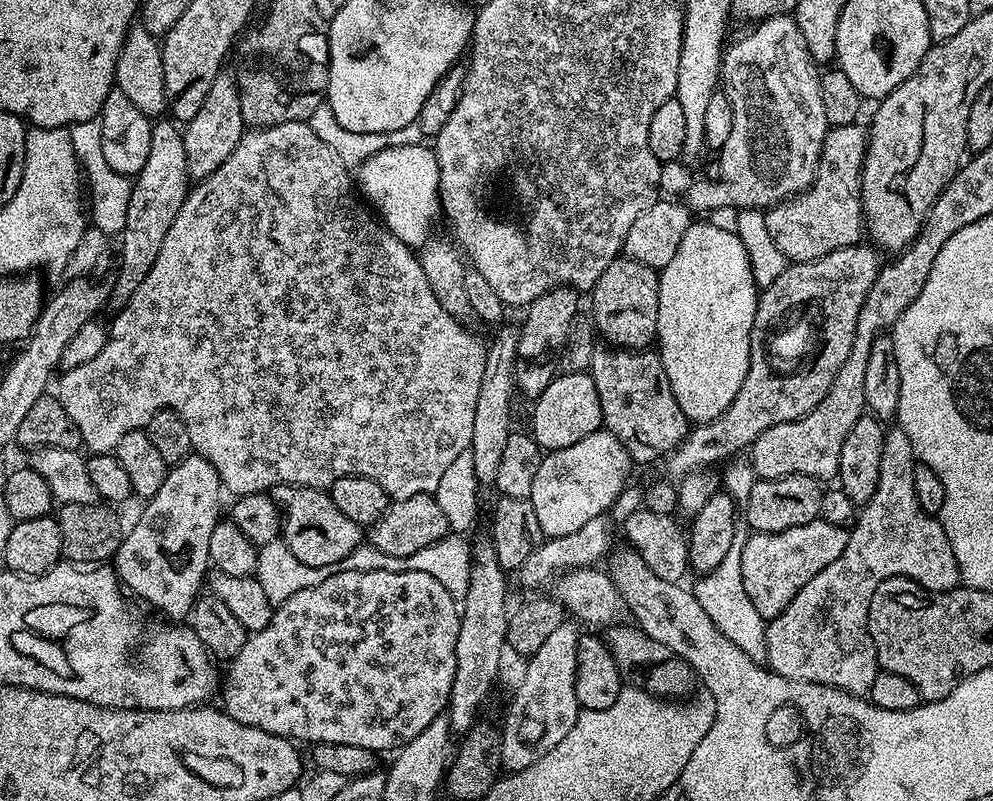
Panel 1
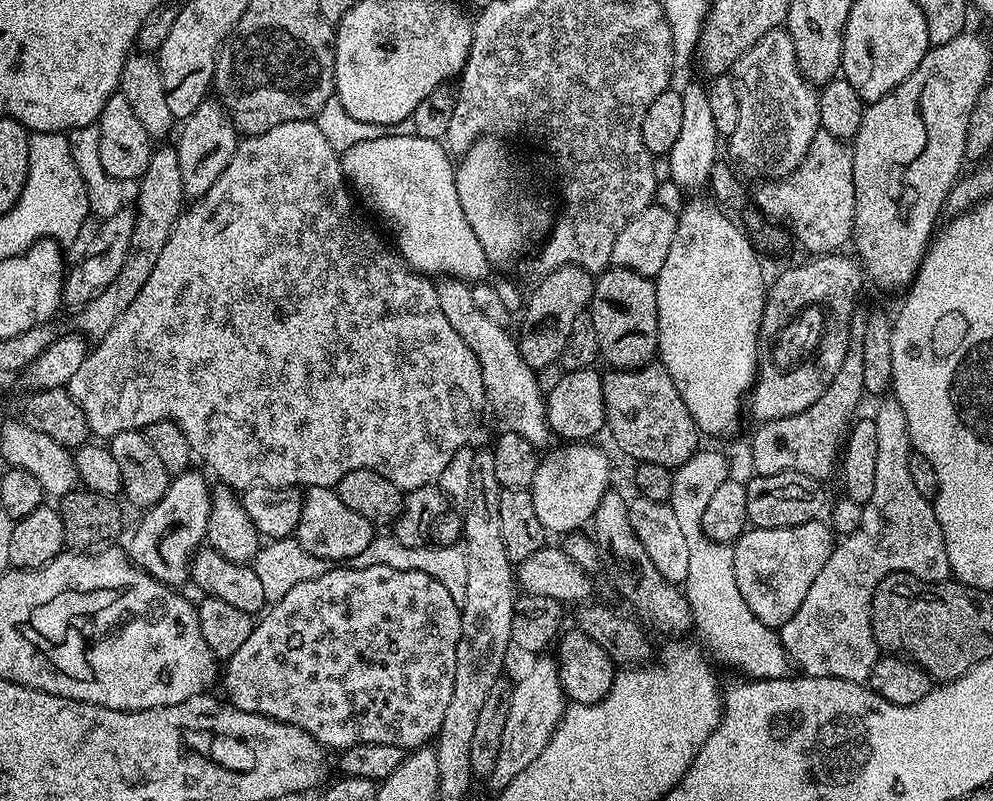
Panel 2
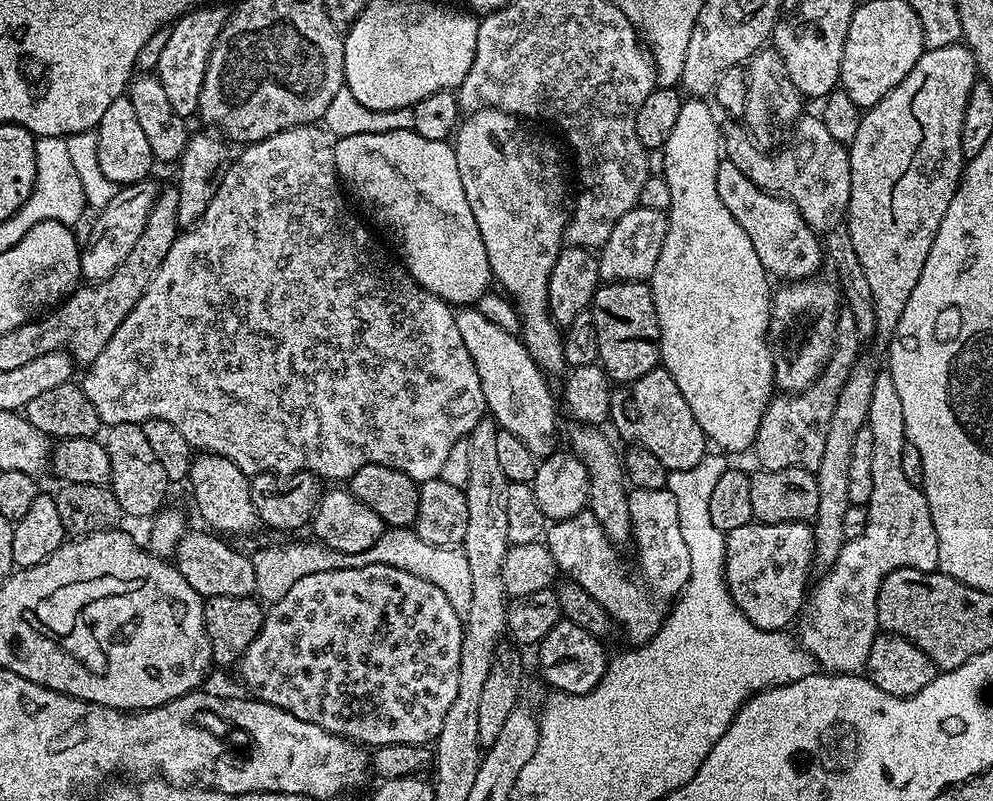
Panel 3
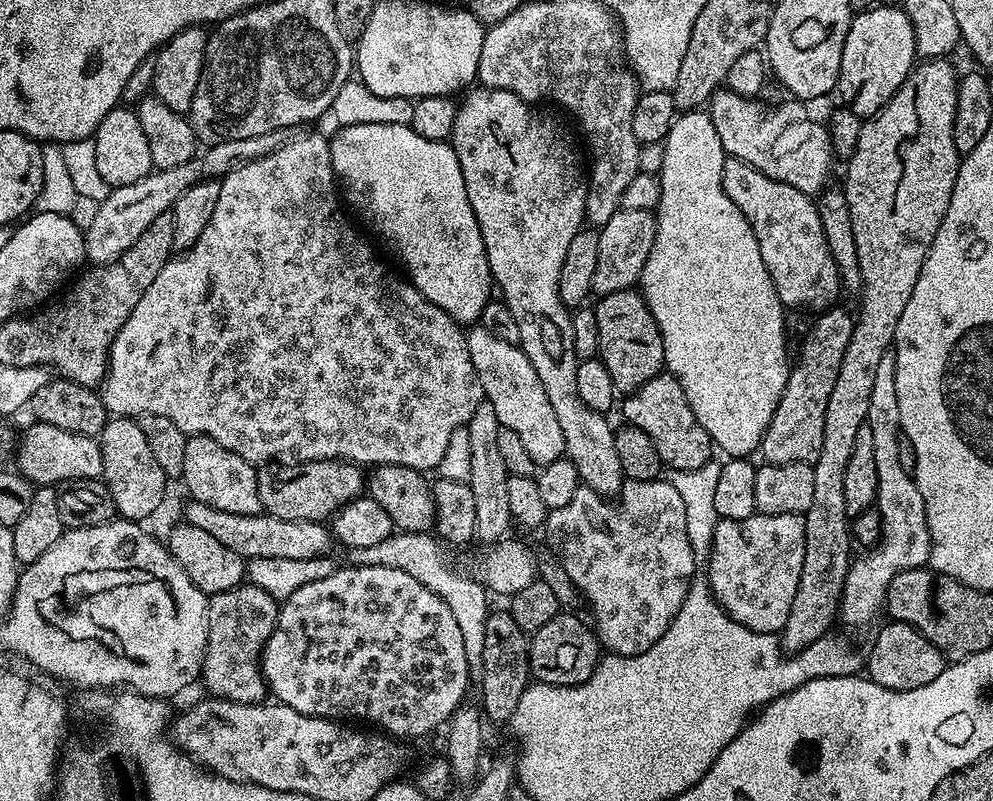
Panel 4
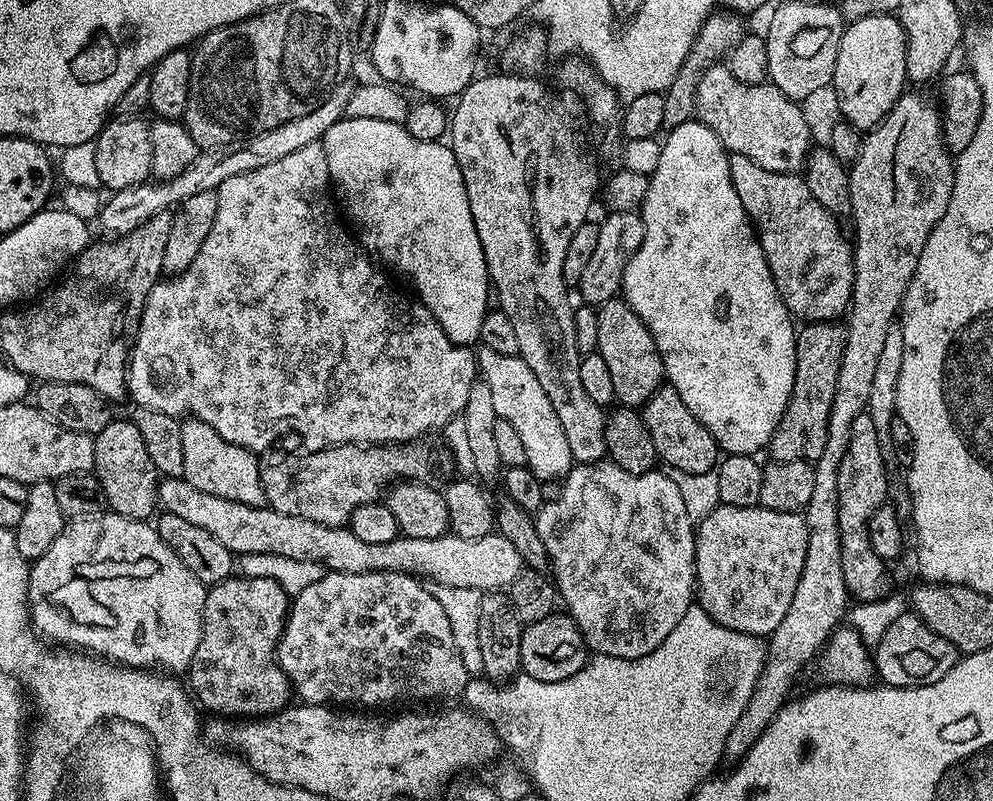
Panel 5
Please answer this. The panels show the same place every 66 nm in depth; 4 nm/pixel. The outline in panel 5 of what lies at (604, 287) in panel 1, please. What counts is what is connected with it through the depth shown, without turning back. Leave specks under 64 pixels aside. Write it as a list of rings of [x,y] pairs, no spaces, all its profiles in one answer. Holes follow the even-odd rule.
[[[622,298],[607,300],[596,308],[598,314],[598,346],[596,351],[605,360],[612,375],[616,400],[623,407],[643,409],[648,399],[665,383],[664,363],[648,324]]]

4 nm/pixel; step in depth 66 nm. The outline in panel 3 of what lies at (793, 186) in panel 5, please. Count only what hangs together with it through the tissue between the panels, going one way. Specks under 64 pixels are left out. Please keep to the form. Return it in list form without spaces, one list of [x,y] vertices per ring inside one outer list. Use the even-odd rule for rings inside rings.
[[[726,158],[720,161],[714,187],[726,210],[734,214],[734,222],[746,230],[746,238],[750,238],[758,262],[762,262],[769,277],[776,279],[777,276],[777,281],[787,282],[815,277],[820,272],[820,263],[823,265],[826,260],[821,237],[805,224],[791,200],[762,190]]]

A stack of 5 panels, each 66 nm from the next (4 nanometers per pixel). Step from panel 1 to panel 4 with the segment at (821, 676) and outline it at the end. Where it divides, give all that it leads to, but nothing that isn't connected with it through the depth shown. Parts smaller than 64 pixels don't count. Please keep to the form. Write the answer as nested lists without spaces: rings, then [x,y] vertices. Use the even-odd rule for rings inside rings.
[[[888,351],[878,362],[878,370],[874,374],[874,387],[870,394],[870,410],[868,411],[867,428],[870,438],[874,438],[874,468],[878,470],[878,490],[876,491],[875,509],[880,514],[880,542],[869,547],[865,556],[857,555],[848,565],[848,573],[844,582],[844,593],[840,596],[838,609],[839,619],[848,624],[868,624],[876,616],[876,611],[881,611],[888,595],[888,587],[894,577],[900,572],[911,568],[923,568],[930,558],[930,530],[926,522],[926,506],[922,502],[922,494],[918,490],[913,473],[907,472],[902,467],[898,458],[898,438],[902,434],[900,415],[898,414],[898,386],[896,385],[896,354]]]

